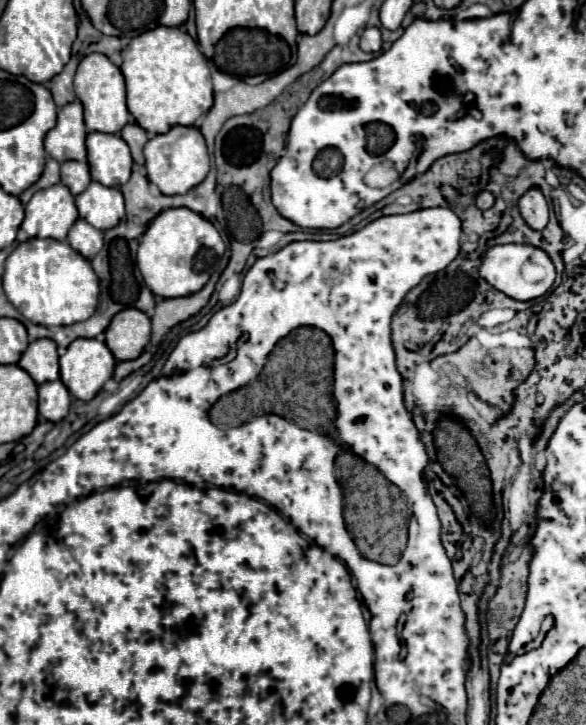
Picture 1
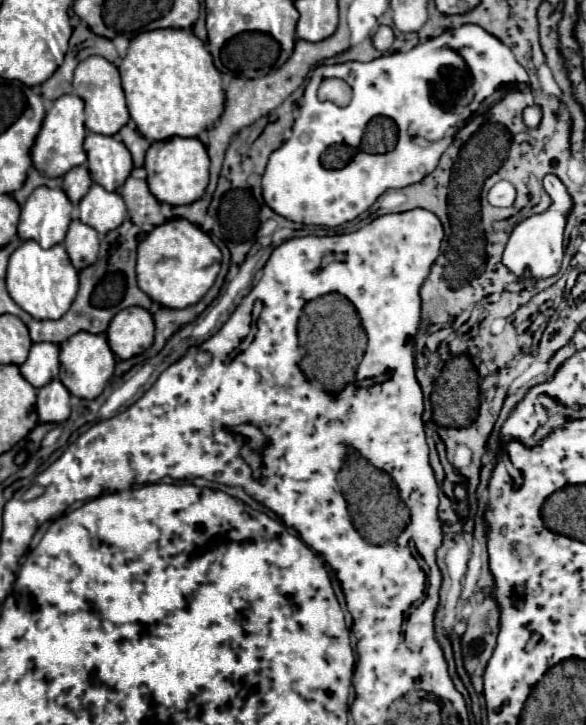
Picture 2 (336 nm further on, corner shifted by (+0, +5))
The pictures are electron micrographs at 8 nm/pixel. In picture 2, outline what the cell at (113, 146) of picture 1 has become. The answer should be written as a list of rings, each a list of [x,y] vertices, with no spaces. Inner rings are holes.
[[[89,133],[85,137],[85,153],[93,183],[105,187],[107,191],[117,191],[133,169],[129,149],[119,137]]]

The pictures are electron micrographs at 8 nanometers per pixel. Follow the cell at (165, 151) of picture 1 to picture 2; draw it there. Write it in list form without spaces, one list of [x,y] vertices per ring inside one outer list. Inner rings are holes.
[[[171,137],[149,147],[145,157],[147,185],[157,201],[167,205],[189,205],[203,197],[209,183],[209,157],[205,145],[195,137]]]

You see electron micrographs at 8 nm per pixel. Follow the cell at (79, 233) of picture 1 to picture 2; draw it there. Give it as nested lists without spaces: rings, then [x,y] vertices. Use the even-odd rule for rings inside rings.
[[[79,219],[71,221],[69,231],[65,235],[65,251],[69,253],[69,259],[77,271],[89,267],[89,263],[97,261],[99,253],[99,235],[93,231],[93,227],[81,223]]]

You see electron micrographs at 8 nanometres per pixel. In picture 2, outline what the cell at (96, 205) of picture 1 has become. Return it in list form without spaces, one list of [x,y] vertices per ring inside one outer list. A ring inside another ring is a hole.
[[[93,185],[89,189],[85,199],[81,199],[79,209],[81,209],[79,219],[85,225],[99,231],[101,235],[117,229],[127,215],[127,209],[125,209],[121,195],[109,193],[101,185]]]

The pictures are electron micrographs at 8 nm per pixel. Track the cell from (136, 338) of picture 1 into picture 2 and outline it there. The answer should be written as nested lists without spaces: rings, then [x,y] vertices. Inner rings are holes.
[[[129,307],[113,317],[107,329],[107,341],[119,359],[131,359],[151,347],[153,333],[151,313],[143,307]]]

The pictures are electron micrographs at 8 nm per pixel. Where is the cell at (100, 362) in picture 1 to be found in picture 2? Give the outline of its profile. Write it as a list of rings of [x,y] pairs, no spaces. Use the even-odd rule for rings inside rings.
[[[77,333],[61,345],[61,373],[59,379],[65,383],[71,395],[81,399],[95,399],[103,393],[107,381],[111,379],[115,369],[115,355],[109,349],[105,335],[91,335],[91,333]]]

